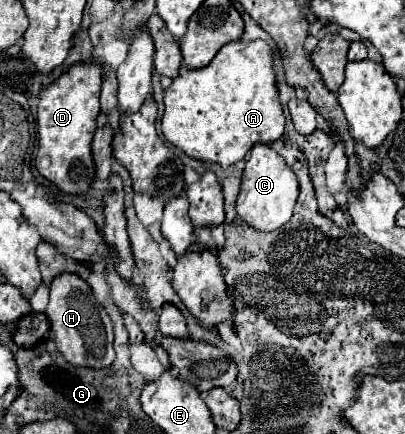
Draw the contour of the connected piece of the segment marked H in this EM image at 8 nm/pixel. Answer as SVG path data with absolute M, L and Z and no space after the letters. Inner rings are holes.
M63 273L53 279L51 299L45 315L51 321L53 339L57 343L59 353L73 367L89 367L89 369L107 369L115 359L113 351L113 327L107 311L95 301L91 287L75 273Z

